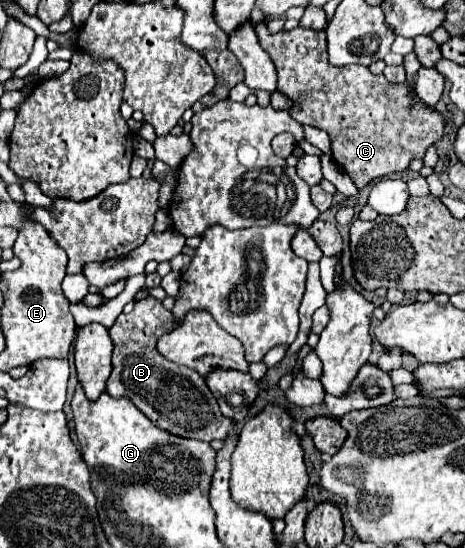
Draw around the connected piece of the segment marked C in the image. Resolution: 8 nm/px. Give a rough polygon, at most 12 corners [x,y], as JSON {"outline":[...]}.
{"outline":[[252,22],[292,118],[358,188],[422,160],[444,118],[332,66],[326,34]]}

